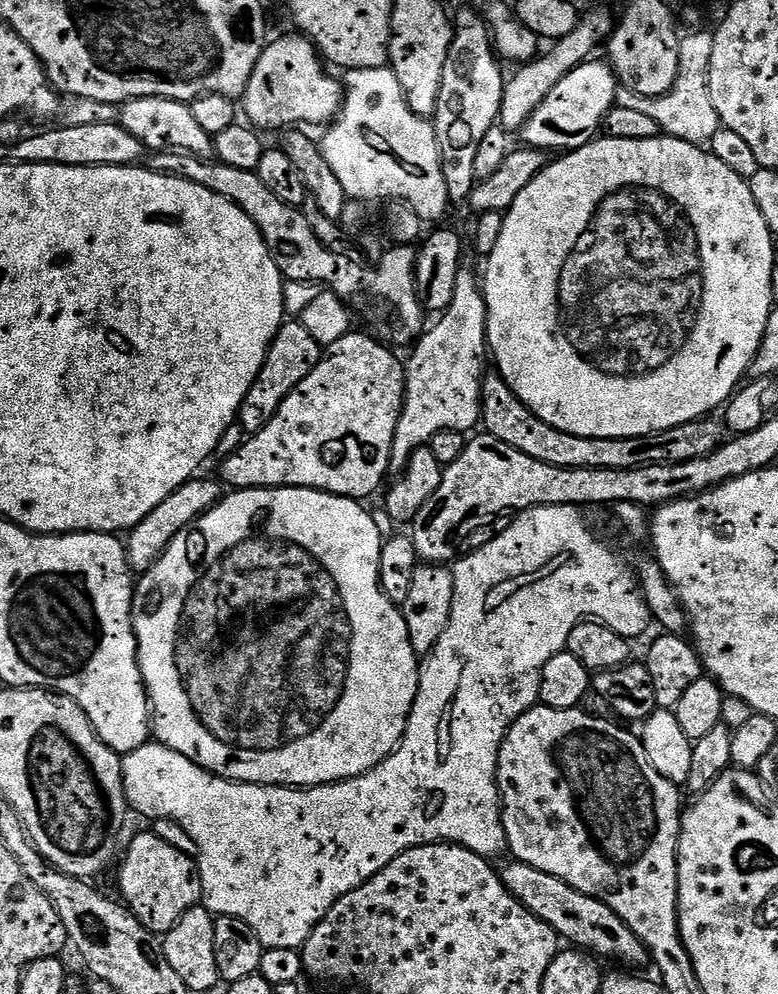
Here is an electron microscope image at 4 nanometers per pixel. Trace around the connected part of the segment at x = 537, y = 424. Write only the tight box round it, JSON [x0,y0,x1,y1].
[482,374,726,470]

